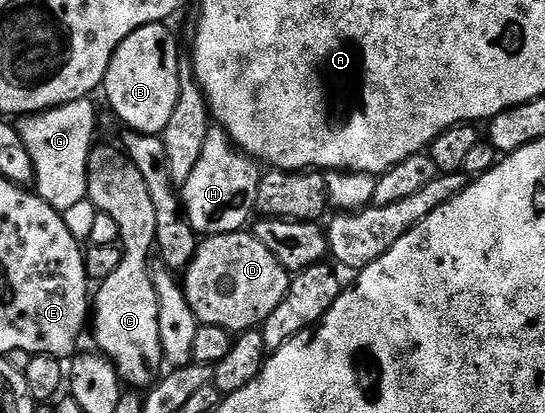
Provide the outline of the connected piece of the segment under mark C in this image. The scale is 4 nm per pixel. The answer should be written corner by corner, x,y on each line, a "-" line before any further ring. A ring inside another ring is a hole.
93,146
88,161
88,202
92,203
101,215
114,217
114,225
118,225
120,234
119,246
124,252
122,261
118,261
118,269
110,273
94,291
94,310
90,315
90,331
96,334
95,346
99,354
105,355
116,367
121,380
129,388
147,389
161,378
160,366
166,363
162,337
160,336
160,306
158,293
152,280
152,271
148,267
148,258
153,258
158,233
158,217
154,214
154,201
150,201
150,192
146,189
146,181
142,173
128,160
123,150
112,147

